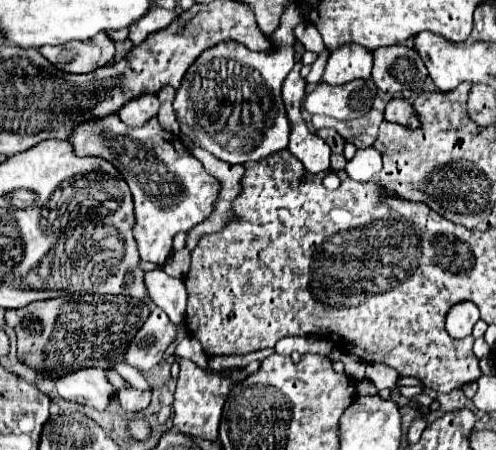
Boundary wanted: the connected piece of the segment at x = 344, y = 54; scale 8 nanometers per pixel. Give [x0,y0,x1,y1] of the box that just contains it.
[323,45,373,85]

